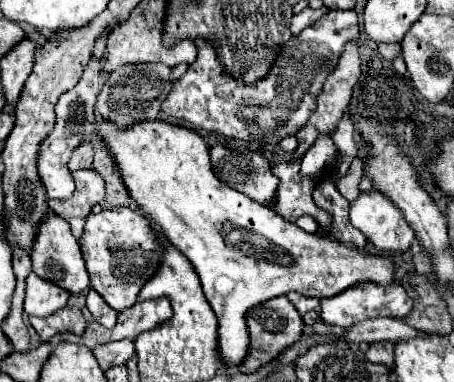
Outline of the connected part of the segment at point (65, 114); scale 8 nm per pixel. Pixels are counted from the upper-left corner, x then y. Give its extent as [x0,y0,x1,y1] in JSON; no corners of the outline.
[38,55,102,199]

